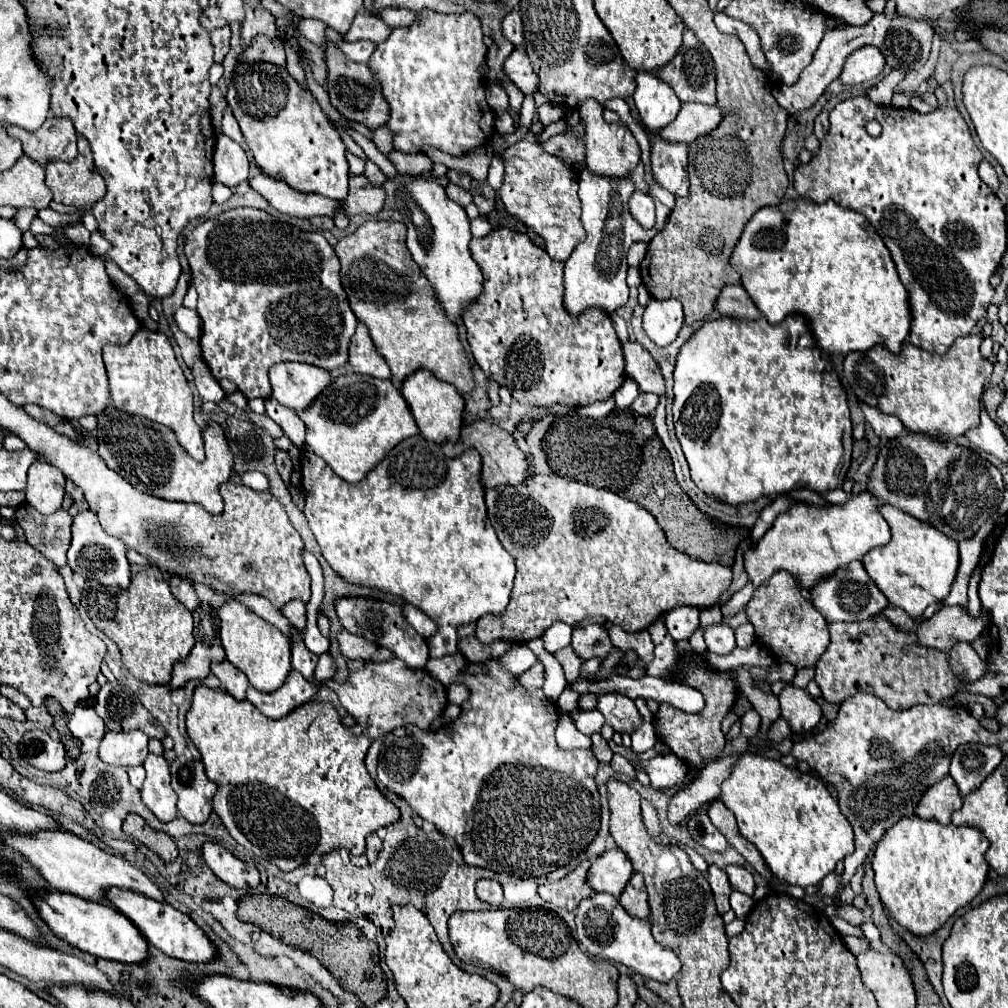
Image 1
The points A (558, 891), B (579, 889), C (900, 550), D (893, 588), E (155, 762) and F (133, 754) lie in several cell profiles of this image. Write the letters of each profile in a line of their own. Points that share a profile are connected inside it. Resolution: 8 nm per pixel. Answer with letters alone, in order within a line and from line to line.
A B
C D
E
F

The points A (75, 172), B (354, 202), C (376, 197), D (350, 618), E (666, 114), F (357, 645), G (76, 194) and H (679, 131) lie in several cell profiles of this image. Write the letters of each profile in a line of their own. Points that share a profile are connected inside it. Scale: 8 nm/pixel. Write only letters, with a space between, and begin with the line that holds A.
A G
B C
D
E
F
H

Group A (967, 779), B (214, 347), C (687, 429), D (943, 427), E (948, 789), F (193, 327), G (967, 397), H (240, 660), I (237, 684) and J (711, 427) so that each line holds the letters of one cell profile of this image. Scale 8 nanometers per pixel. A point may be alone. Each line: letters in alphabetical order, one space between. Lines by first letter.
A
B
C J
D G
E
F
H
I

